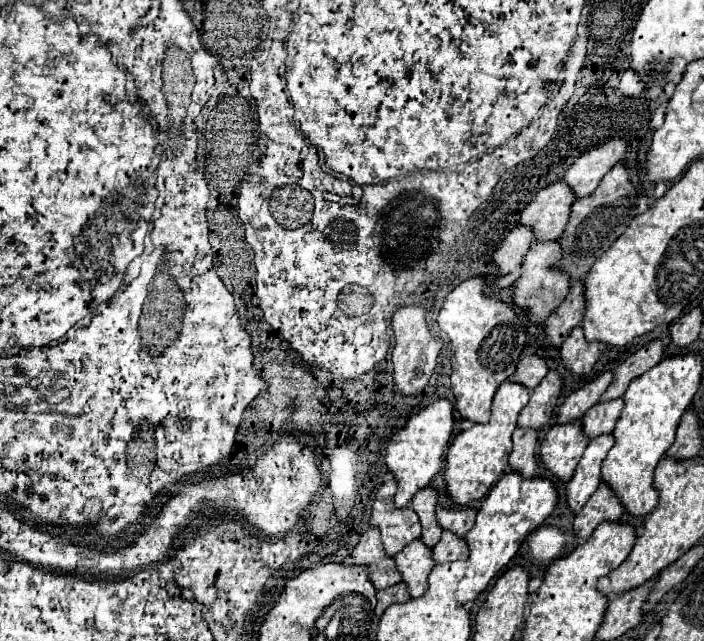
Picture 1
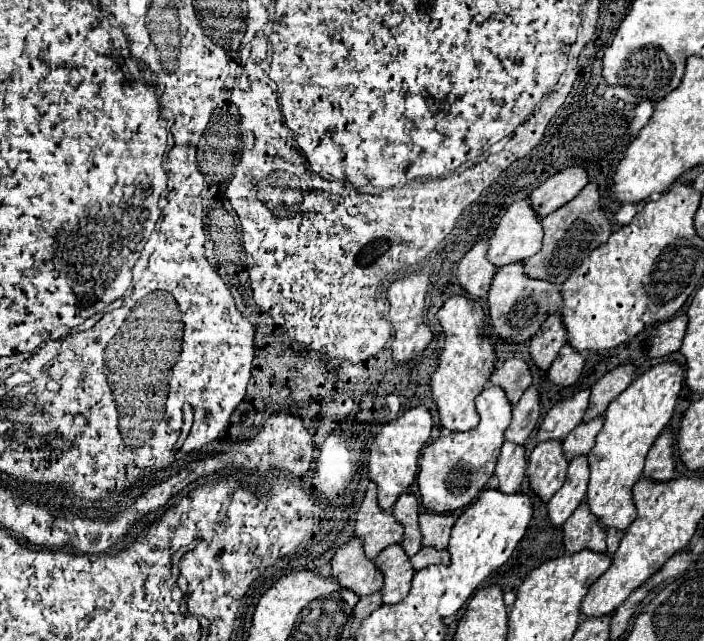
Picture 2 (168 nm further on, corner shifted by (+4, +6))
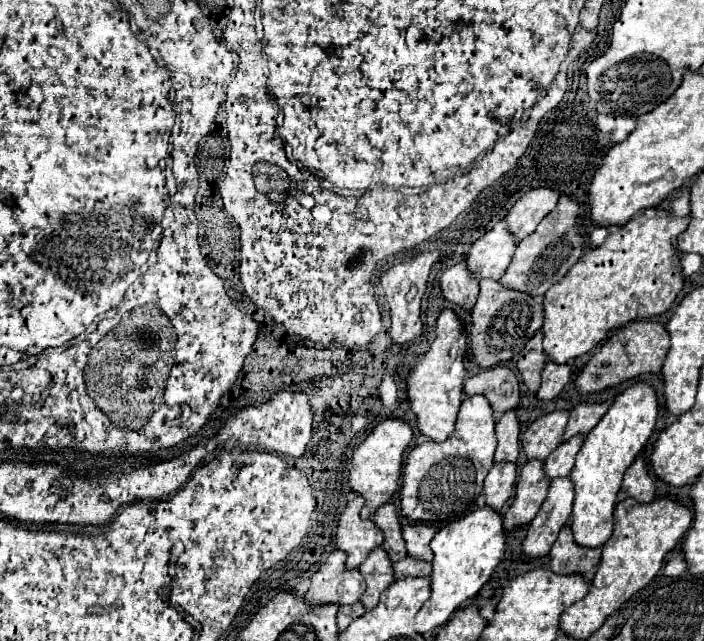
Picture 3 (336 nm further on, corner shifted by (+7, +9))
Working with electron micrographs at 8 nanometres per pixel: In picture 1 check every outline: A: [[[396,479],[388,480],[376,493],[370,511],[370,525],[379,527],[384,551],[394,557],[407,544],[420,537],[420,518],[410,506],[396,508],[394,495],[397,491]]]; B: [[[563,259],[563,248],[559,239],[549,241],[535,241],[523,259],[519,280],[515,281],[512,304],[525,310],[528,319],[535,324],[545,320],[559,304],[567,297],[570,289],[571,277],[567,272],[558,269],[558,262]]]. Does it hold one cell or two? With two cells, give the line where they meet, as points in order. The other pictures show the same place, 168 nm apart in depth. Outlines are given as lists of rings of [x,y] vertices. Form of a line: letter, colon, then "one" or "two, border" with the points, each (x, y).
A: one
B: one

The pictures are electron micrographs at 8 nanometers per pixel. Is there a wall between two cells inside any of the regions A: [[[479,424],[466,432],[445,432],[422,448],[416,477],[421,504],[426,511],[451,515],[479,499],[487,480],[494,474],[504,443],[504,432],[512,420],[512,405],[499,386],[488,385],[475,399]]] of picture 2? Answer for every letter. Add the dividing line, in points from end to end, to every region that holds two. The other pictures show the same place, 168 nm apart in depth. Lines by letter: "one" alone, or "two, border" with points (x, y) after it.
A: one

